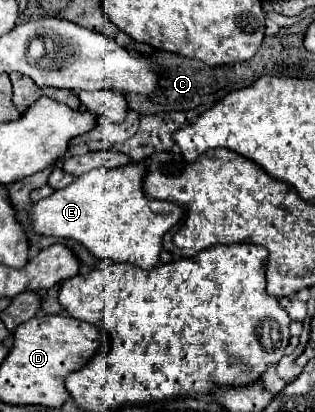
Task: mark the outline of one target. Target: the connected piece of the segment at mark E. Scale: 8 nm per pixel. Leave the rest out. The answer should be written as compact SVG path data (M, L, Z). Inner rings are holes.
M130 162L118 168L98 168L76 178L74 184L36 202L30 224L38 236L70 238L90 254L112 262L128 262L144 270L158 266L162 236L180 220L182 210L170 202L150 200L142 192L144 164Z

